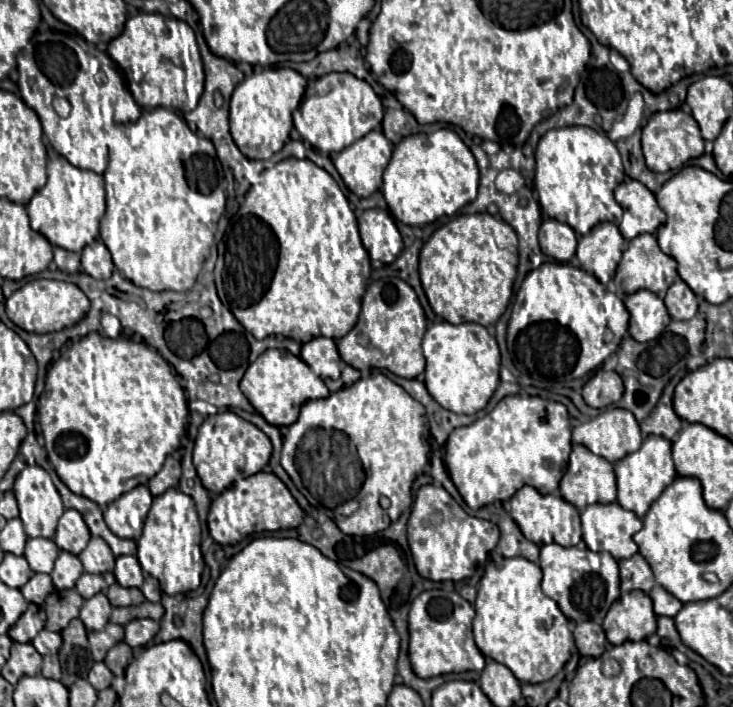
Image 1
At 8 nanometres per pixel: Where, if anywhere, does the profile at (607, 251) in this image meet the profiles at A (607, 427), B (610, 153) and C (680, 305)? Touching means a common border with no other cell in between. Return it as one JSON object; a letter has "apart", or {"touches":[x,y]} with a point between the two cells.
{"A":"apart","B":{"touches":[597,224]},"C":"apart"}

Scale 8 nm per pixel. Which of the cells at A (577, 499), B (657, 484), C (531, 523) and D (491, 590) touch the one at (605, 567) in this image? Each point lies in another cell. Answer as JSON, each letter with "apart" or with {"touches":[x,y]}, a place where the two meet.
{"A":"apart","B":"apart","C":{"touches":[560,545]},"D":{"touches":[550,597]}}

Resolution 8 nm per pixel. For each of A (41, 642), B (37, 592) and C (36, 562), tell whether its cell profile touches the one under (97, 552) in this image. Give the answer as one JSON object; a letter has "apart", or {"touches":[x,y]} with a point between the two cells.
{"A":"apart","B":"apart","C":"apart"}

